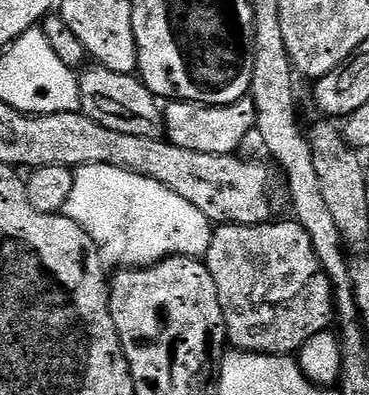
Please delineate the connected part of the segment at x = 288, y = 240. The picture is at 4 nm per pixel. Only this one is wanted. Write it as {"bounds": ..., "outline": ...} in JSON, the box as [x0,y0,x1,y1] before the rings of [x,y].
{"bounds":[206,220,336,356],"outline":[[[295,220],[280,221],[262,225],[223,223],[213,229],[206,265],[210,276],[214,276],[214,288],[218,288],[218,304],[222,304],[227,341],[237,350],[292,356],[301,350],[310,336],[325,333],[336,318],[331,282],[306,229]]]}

